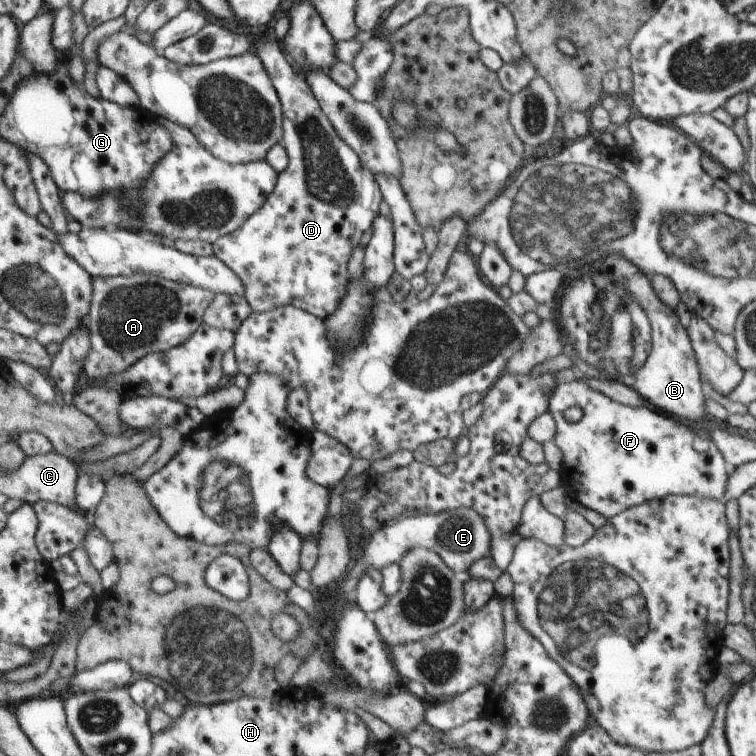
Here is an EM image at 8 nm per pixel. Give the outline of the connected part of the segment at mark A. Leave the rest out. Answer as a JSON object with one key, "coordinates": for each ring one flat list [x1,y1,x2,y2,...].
{"coordinates":[[147,273,93,277,93,280,94,297,88,326,92,349,86,358,84,370,89,380,93,381,108,380,111,375,125,372,148,354,168,351,187,342,204,323,205,313,217,296,217,292,209,289]]}

